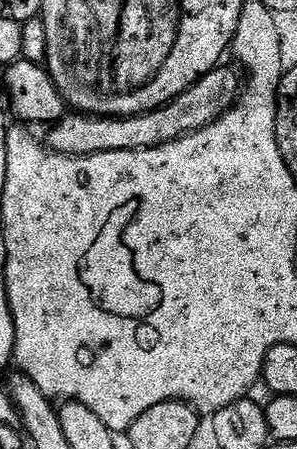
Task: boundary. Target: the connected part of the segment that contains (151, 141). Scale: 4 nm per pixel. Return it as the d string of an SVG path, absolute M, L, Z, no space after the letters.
M215 67L194 86L161 109L135 114L125 118L100 118L98 115L67 114L59 119L45 137L47 149L65 156L93 156L101 152L133 152L145 148L157 148L187 134L207 127L219 119L241 92L241 81L235 71Z

